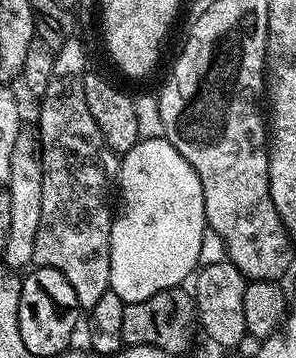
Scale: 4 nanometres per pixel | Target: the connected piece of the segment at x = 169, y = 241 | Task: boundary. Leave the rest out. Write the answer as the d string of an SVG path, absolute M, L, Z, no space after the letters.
M166 138L143 139L134 145L134 149L123 152L118 163L118 195L120 191L121 207L112 220L110 229L110 290L127 305L134 301L146 301L154 293L162 293L171 287L181 286L184 278L197 270L204 222L204 198L202 181L198 173L170 145Z

